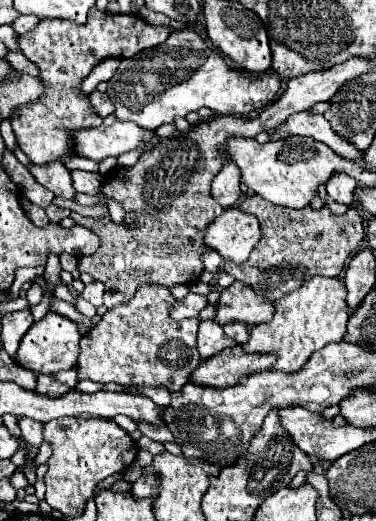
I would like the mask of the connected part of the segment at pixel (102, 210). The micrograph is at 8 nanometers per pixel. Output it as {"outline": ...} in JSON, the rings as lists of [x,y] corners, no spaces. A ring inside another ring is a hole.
{"outline":[[[55,197],[54,204],[58,204],[58,206],[62,208],[71,209],[72,211],[75,211],[82,216],[102,217],[102,218],[110,216],[109,210],[104,204],[104,202],[98,202],[93,206],[82,206],[73,202],[72,200]]]}

